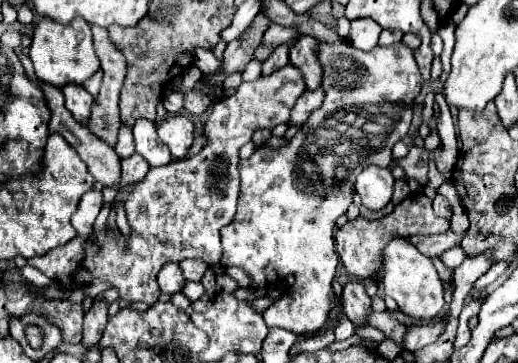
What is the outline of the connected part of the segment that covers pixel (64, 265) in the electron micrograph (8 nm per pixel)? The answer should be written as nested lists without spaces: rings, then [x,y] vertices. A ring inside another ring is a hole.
[[[290,64],[272,76],[240,84],[238,92],[214,104],[204,134],[208,144],[192,158],[150,168],[146,178],[130,190],[124,202],[130,236],[112,236],[108,226],[90,236],[76,236],[64,248],[28,260],[48,278],[66,288],[92,286],[98,278],[118,290],[126,302],[156,304],[160,288],[156,274],[166,262],[186,258],[204,260],[208,266],[218,264],[222,256],[220,228],[232,222],[240,188],[238,150],[250,142],[256,128],[274,128],[288,122],[292,104],[304,92],[304,80]]]

